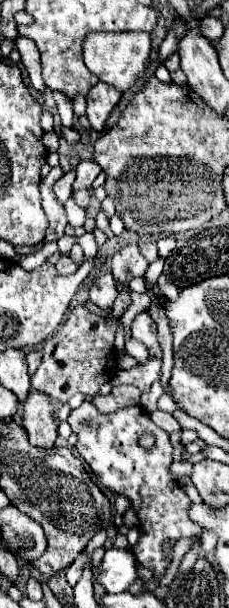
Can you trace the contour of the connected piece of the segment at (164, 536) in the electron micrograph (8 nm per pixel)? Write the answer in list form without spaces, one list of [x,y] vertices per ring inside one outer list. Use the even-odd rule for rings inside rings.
[[[83,402],[79,408],[71,410],[67,422],[79,438],[75,448],[91,466],[97,480],[111,492],[123,494],[131,500],[141,524],[141,538],[133,546],[137,562],[149,568],[155,578],[165,576],[173,560],[173,552],[165,552],[165,542],[175,544],[179,538],[193,538],[193,544],[197,544],[203,532],[187,514],[191,500],[167,472],[169,464],[173,462],[173,444],[169,434],[149,418],[143,406],[127,406],[115,410],[113,414],[99,414],[91,402]],[[83,420],[89,424],[81,424]],[[145,432],[155,436],[153,450],[143,450],[137,444],[139,436]]]

